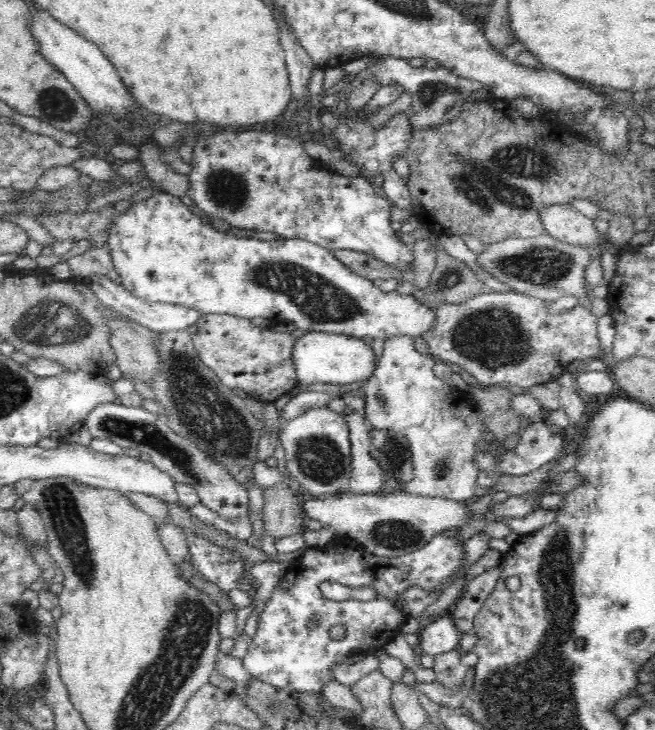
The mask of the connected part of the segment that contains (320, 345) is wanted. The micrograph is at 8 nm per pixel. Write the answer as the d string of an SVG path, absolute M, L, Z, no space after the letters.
M310 331L296 344L296 370L300 386L320 383L341 387L354 382L362 382L365 385L374 378L378 366L378 356L372 350L370 339Z

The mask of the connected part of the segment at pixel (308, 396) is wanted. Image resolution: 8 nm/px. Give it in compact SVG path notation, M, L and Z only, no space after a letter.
M362 387L356 391L352 391L349 394L334 394L329 395L321 392L306 392L298 393L296 397L292 397L291 401L283 408L283 418L285 421L291 421L292 419L302 416L308 409L318 409L325 407L330 400L342 400L347 395L356 394L360 398L366 399L366 388Z

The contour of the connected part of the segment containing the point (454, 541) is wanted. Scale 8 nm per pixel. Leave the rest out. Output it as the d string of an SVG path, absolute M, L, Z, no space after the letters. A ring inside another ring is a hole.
M460 520L460 524L449 525L448 528L442 528L440 532L433 534L432 538L425 544L424 547L418 548L414 552L408 554L402 554L400 556L376 556L375 553L368 553L365 545L351 537L337 537L334 538L325 546L312 547L309 548L298 560L290 564L291 569L293 569L294 574L294 585L293 586L280 586L280 583L276 584L273 588L271 597L269 598L266 605L257 616L257 631L254 638L248 645L248 651L243 656L244 668L248 669L256 679L260 679L266 684L275 686L280 689L288 689L292 691L305 692L305 693L322 693L323 688L326 684L331 683L335 680L335 670L341 664L346 664L346 658L356 652L362 652L366 655L374 654L378 649L381 651L385 650L385 646L398 634L401 633L401 628L406 624L408 618L410 618L410 613L406 611L406 603L408 592L413 590L420 590L424 592L426 596L441 596L445 589L448 588L454 580L459 578L464 578L464 574L468 572L470 568L471 557L467 556L467 540L464 541L460 536L460 527L465 524L465 520ZM324 583L338 583L340 585L346 585L350 588L358 588L364 585L370 585L374 588L377 594L375 600L370 600L369 602L357 602L356 600L332 600L326 596L323 596L322 585Z

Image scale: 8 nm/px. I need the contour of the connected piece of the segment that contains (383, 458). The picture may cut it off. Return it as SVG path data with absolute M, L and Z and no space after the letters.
M364 414L370 435L372 456L378 458L384 474L401 482L413 479L412 445L408 437L391 428L376 428Z

